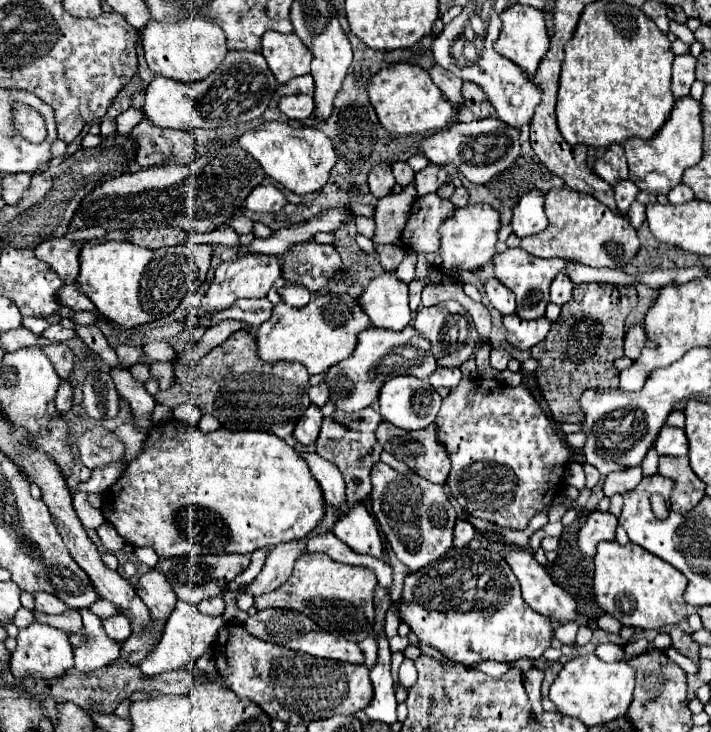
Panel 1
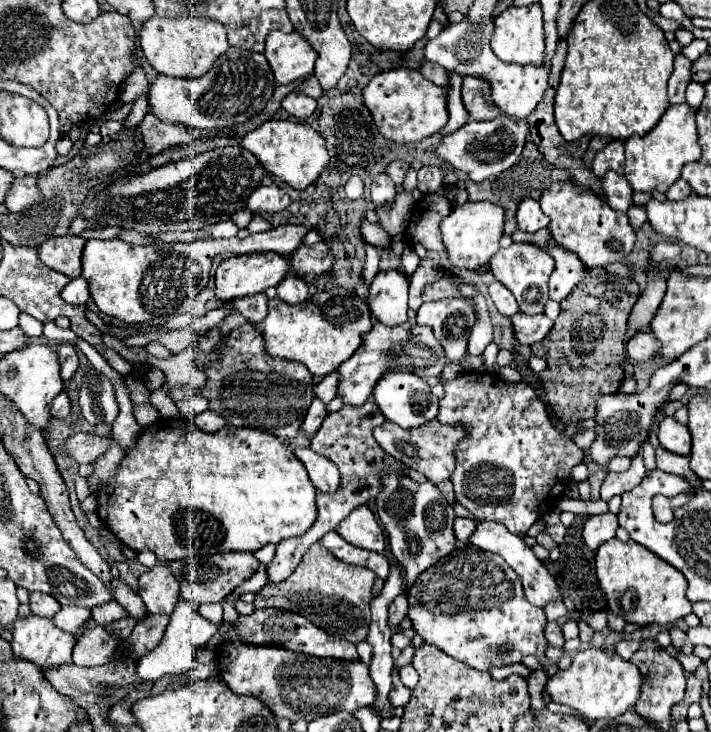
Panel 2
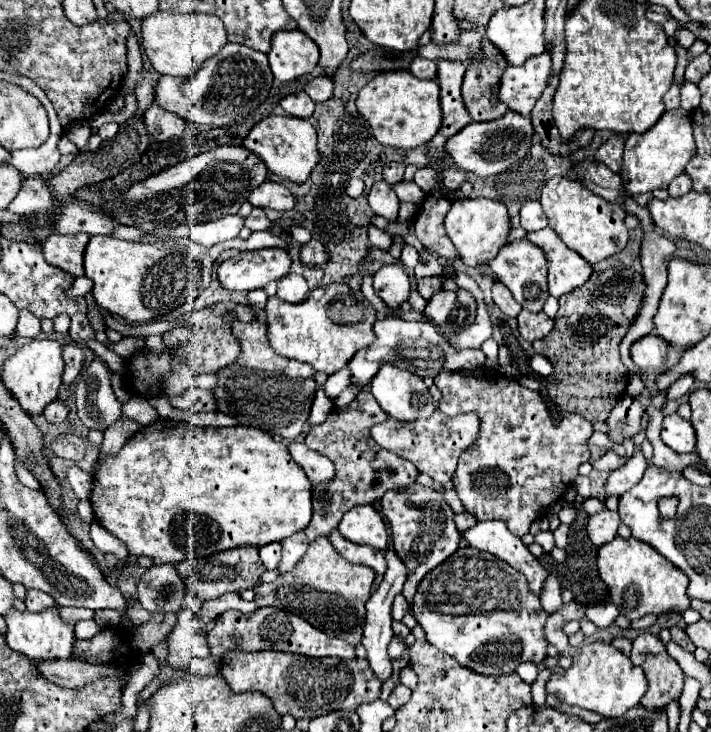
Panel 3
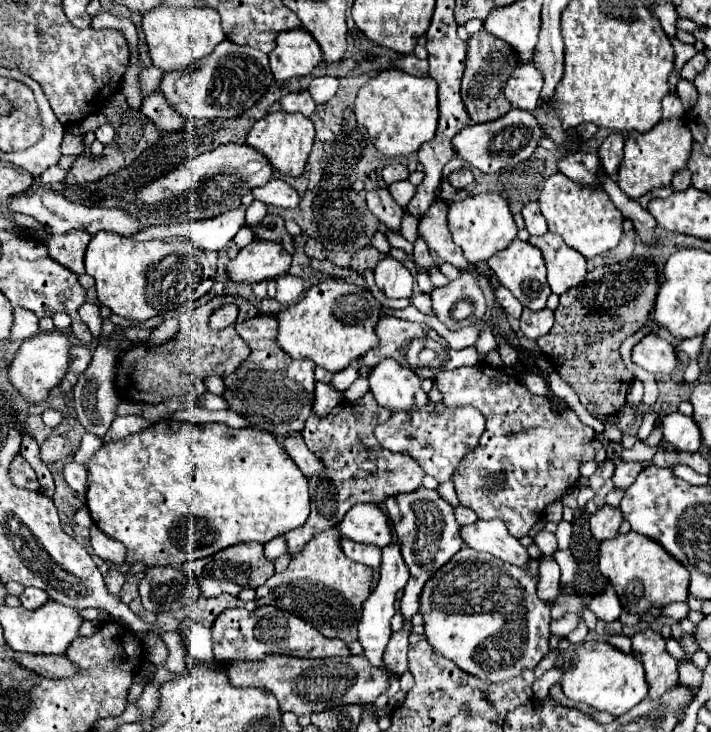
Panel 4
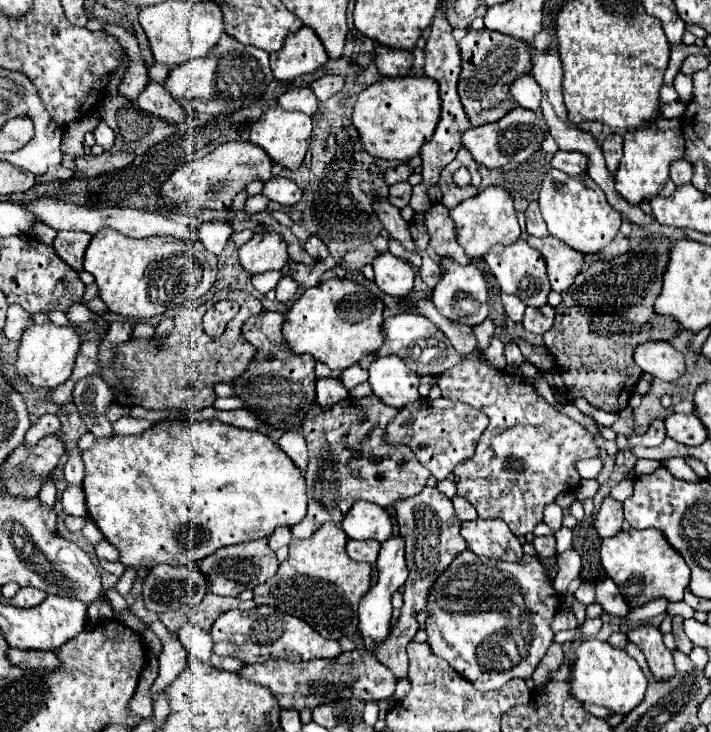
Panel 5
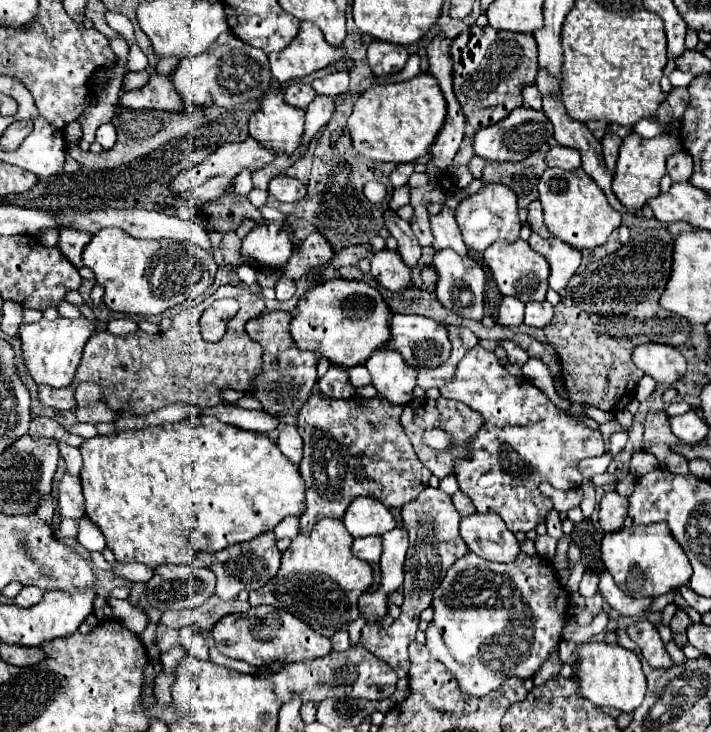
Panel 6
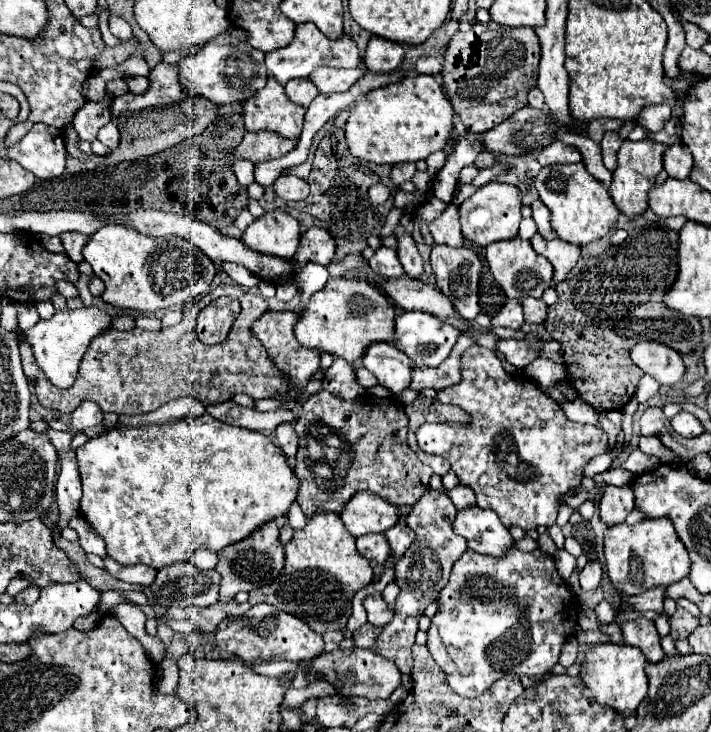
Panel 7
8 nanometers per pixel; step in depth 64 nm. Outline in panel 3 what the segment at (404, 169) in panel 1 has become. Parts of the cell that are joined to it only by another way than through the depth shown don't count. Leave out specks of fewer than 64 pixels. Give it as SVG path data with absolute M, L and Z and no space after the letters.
M390 162L384 166L382 176L384 176L384 180L388 180L388 184L398 184L398 182L402 182L404 168L406 168L404 162Z

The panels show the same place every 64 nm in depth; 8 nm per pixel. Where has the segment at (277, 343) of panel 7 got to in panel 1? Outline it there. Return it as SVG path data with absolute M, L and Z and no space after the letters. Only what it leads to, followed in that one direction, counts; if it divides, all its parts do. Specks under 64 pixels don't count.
M244 330L234 332L226 342L198 360L192 358L192 348L194 342L188 344L186 352L176 356L174 384L154 396L158 404L172 410L182 404L194 404L204 414L214 416L226 430L262 430L278 438L292 436L296 420L300 420L310 404L310 376L302 364L264 364L256 356L254 336Z

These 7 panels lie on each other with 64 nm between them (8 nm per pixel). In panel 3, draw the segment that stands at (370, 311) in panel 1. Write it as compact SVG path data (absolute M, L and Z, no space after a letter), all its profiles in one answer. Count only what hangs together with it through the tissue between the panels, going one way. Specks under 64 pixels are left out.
M386 264L374 274L374 290L376 296L390 310L388 316L398 316L402 310L402 302L408 300L410 294L410 278L402 264Z

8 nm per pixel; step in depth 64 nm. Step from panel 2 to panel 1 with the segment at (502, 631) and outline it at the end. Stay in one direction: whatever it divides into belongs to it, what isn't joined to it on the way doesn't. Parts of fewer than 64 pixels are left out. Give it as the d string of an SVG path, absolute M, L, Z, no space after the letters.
M474 538L472 544L464 548L450 548L444 556L432 564L406 574L402 598L400 598L400 618L410 626L416 638L440 650L448 660L472 666L484 660L494 662L514 662L520 658L540 658L554 638L554 628L546 616L532 612L520 596L520 582L514 572L508 568L508 562L488 548L480 548L480 542Z

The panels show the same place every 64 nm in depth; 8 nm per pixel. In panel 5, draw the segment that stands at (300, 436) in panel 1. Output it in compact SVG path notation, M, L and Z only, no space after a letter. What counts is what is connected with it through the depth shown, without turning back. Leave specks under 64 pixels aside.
M320 378L316 382L316 404L320 408L330 408L346 398L348 390L342 386L340 378Z

